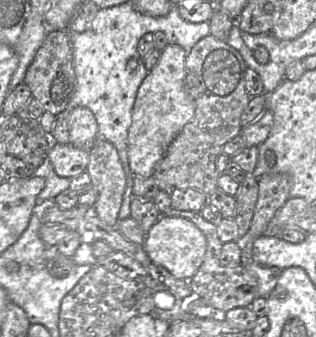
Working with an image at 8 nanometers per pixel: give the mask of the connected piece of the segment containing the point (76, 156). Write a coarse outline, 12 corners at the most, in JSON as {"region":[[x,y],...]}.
{"region":[[56,143],[48,157],[58,176],[87,171],[89,149]]}

